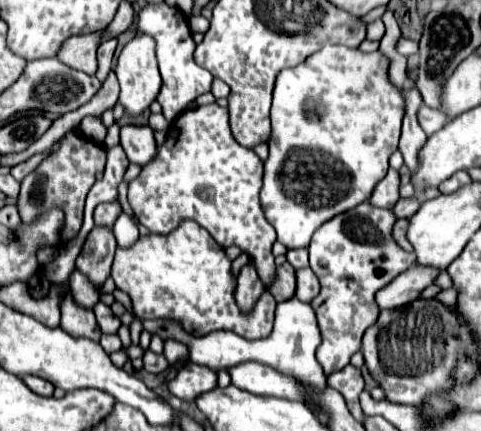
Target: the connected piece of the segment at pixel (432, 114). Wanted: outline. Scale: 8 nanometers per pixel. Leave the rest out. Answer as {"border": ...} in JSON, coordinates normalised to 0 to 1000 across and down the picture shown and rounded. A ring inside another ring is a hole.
{"border":[[[877,244],[873,258],[869,258],[869,285],[873,285],[873,295],[877,295],[890,313],[898,313],[898,309],[911,304],[915,295],[923,295],[927,281],[931,281],[931,271],[923,271],[923,262],[915,262],[915,258],[906,258],[906,253],[894,253],[894,248],[886,248],[886,244]]]}

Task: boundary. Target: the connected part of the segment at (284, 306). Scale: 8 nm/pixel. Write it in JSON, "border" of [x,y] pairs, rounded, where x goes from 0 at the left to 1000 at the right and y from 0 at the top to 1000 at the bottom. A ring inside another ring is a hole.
{"border":[[[607,689],[590,703],[578,703],[574,712],[574,740],[570,763],[553,787],[541,791],[516,791],[491,773],[474,768],[449,768],[432,773],[424,782],[399,782],[366,745],[295,745],[299,763],[316,777],[345,787],[366,787],[374,796],[387,796],[395,805],[395,838],[412,847],[428,847],[445,861],[474,856],[478,847],[495,847],[499,838],[541,838],[549,847],[565,847],[570,856],[582,856],[586,865],[607,865],[620,884],[632,884],[632,893],[653,893],[653,903],[674,903],[678,870],[665,856],[665,842],[657,838],[657,810],[665,800],[665,768],[657,754],[657,731],[644,703],[628,703],[624,694]]]}

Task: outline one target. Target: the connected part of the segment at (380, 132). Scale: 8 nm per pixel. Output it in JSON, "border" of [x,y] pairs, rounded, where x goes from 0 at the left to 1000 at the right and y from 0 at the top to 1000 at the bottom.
{"border":[[[674,104],[624,151],[578,169],[565,239],[565,318],[557,323],[561,360],[549,374],[541,476],[595,578],[636,573],[669,517],[757,471],[807,397],[807,364],[827,346],[840,271],[840,206],[827,206],[807,183],[807,155],[811,137],[794,118],[753,123],[715,104]]]}

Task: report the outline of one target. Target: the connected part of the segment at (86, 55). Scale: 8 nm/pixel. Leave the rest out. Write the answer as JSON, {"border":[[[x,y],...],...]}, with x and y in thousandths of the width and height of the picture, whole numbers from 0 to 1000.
{"border":[[[170,81],[170,86],[146,86],[129,114],[121,118],[121,137],[150,160],[175,165],[183,174],[195,174],[204,160],[200,142],[200,114],[204,114],[204,81]]]}

